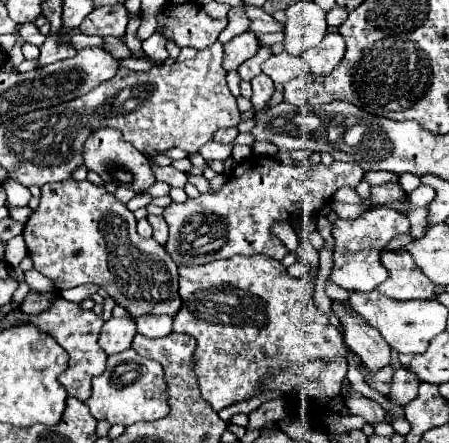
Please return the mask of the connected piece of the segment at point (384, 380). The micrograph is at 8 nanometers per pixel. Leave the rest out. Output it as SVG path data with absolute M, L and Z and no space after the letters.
M386 367L382 371L378 371L374 377L370 377L364 369L362 373L366 375L366 381L370 387L374 387L376 391L380 391L382 395L390 395L390 383L392 383L392 367Z

